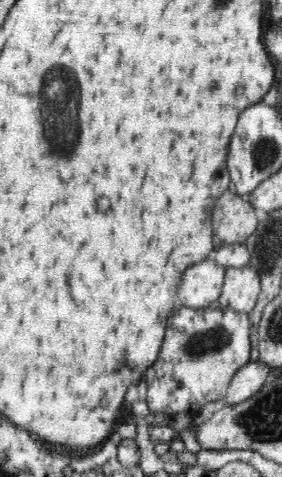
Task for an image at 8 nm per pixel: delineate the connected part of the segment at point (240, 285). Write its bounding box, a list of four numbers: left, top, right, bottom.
[220,265,260,312]

